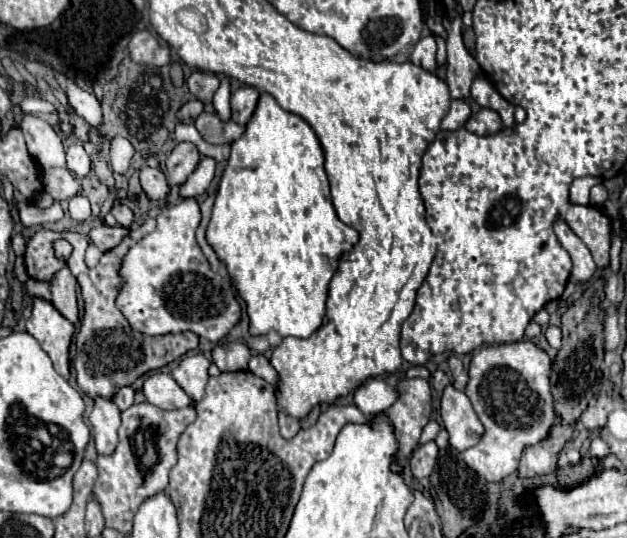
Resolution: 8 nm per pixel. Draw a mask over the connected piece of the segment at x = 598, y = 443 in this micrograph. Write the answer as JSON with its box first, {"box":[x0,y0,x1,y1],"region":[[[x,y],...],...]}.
{"box":[590,435,610,457],"region":[[[596,435],[594,439],[592,439],[592,445],[590,445],[590,455],[592,457],[604,457],[604,455],[608,455],[610,453],[610,449],[608,449],[608,445],[606,445],[606,441],[602,439],[602,435]]]}

